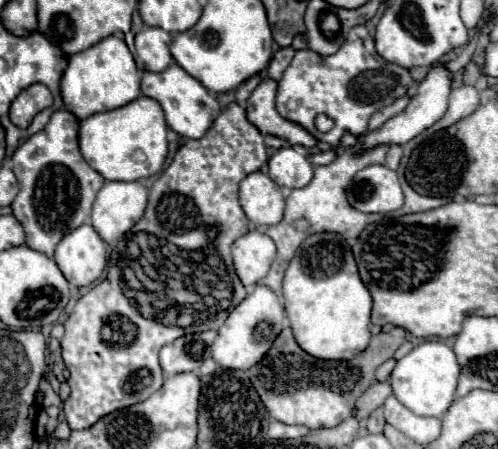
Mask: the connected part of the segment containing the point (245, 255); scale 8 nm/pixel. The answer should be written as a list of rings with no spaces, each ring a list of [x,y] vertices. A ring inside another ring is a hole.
[[[250,231],[234,241],[232,257],[242,285],[254,287],[268,275],[268,269],[276,257],[276,245],[268,235]]]

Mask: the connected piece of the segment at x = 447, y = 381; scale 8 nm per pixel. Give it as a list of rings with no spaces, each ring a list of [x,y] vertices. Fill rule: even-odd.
[[[424,341],[396,363],[390,375],[390,385],[396,399],[400,399],[400,403],[406,405],[412,413],[426,417],[442,417],[456,397],[454,393],[458,375],[460,367],[456,363],[454,351],[442,341]]]

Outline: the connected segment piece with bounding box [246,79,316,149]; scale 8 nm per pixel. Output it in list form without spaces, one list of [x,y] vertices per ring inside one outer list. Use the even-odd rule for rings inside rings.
[[[264,79],[256,91],[246,101],[246,115],[248,121],[262,133],[262,135],[276,135],[280,139],[286,139],[290,145],[302,145],[306,149],[316,145],[316,139],[304,131],[304,127],[280,117],[276,111],[276,81]]]

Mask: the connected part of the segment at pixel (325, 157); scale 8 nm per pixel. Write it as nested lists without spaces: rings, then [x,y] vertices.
[[[324,151],[324,153],[308,153],[308,159],[314,163],[314,165],[328,165],[332,163],[336,157],[334,151]]]

